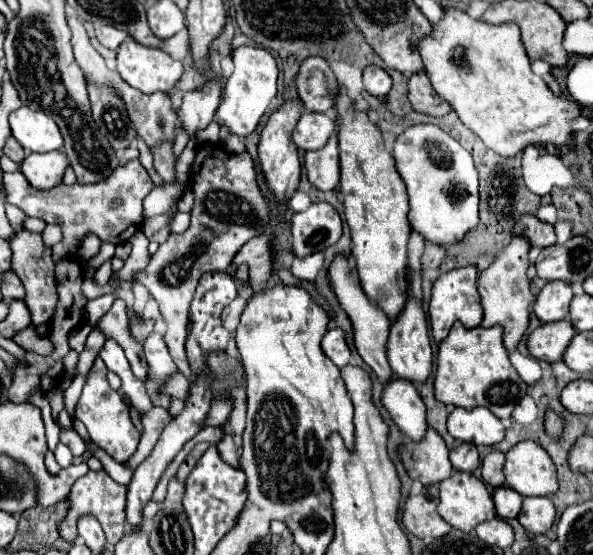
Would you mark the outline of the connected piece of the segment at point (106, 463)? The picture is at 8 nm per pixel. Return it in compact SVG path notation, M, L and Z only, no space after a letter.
M92 444L92 454L102 462L104 470L110 474L112 480L116 480L118 484L124 484L124 486L130 484L130 480L132 480L132 472L130 472L128 468L124 468L124 466L118 464L116 460L112 460L106 452L100 452L98 446L94 446L94 444Z

